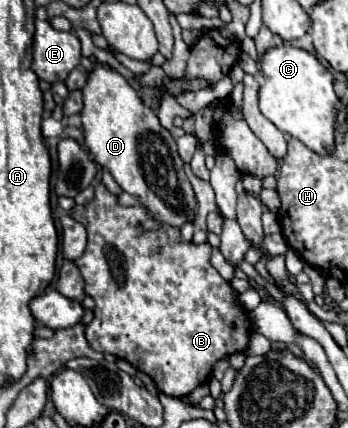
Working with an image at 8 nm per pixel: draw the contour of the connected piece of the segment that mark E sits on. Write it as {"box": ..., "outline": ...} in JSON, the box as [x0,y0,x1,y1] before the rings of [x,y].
{"box":[34,21,80,81],"outline":[[[36,21],[34,33],[34,73],[48,81],[66,81],[68,73],[80,65],[80,39],[72,31],[56,31],[48,21]]]}

